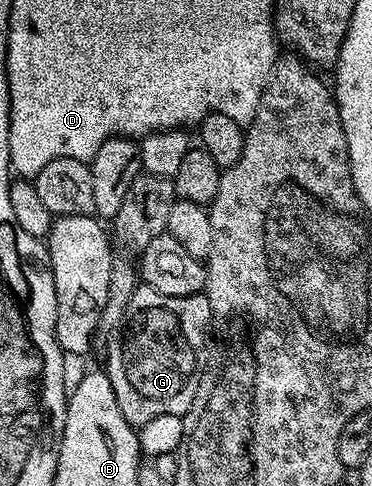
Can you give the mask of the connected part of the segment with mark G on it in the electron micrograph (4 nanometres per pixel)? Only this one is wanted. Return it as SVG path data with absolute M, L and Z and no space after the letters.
M140 285L133 293L129 305L125 305L125 313L119 326L115 328L107 343L107 364L105 370L113 385L113 393L117 397L117 405L132 427L139 429L143 424L161 414L177 414L184 416L193 405L193 397L199 388L201 366L199 367L199 351L209 339L211 310L206 294L189 297L165 297L165 293L157 293L157 289Z

